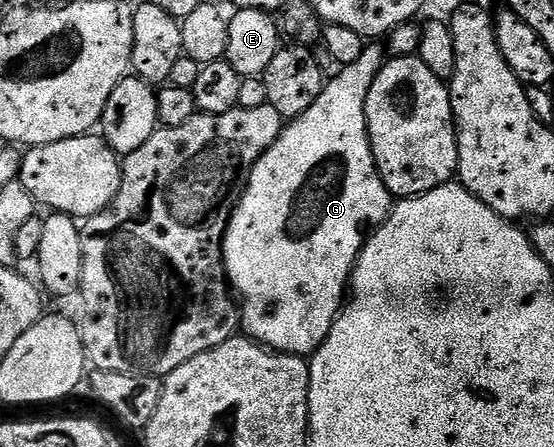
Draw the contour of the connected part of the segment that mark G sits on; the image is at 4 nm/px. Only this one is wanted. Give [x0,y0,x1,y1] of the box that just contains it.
[223,45,393,357]

